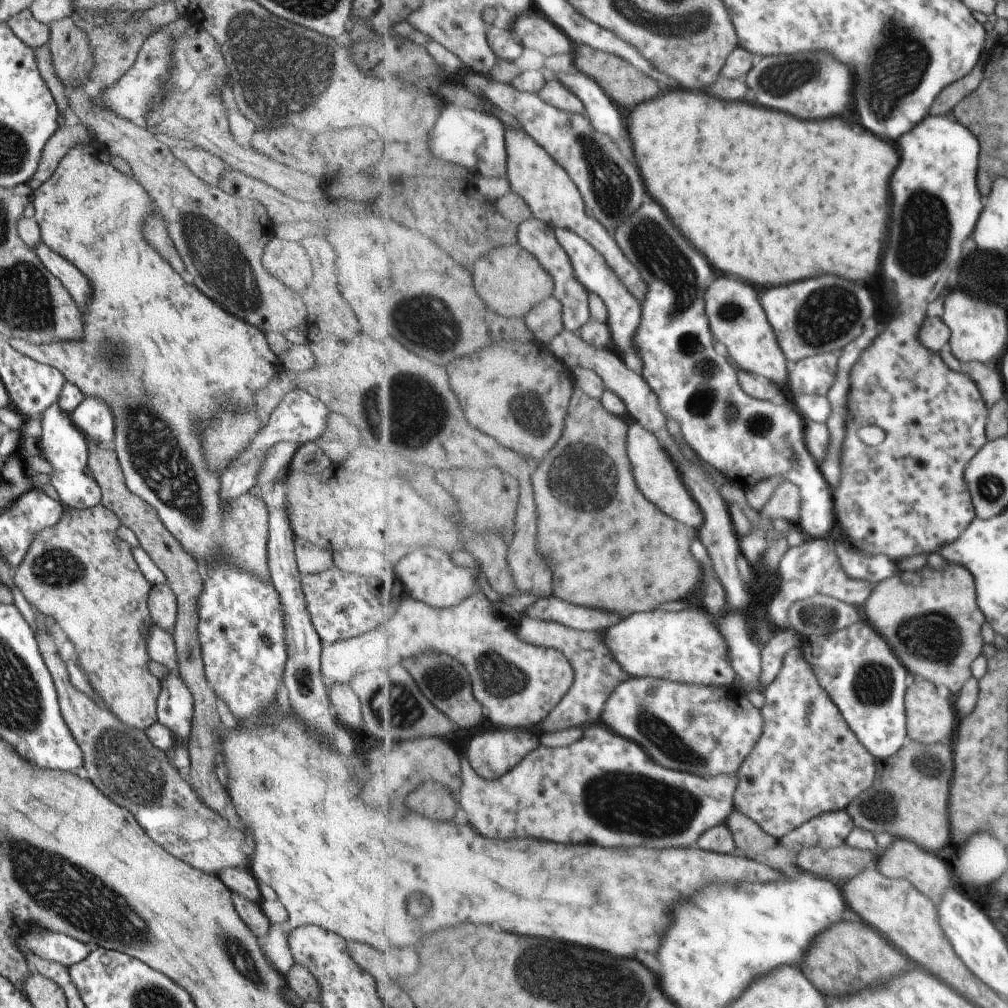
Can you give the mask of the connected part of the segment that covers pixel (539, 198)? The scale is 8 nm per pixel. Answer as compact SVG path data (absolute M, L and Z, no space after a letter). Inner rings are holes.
M506 128L508 160L506 172L512 190L520 194L530 206L535 218L546 222L556 229L569 229L581 235L591 246L595 247L613 269L618 279L629 289L629 292L642 303L648 291L647 282L641 271L634 265L619 243L605 226L594 216L587 216L585 201L581 191L560 164L525 130L508 130Z

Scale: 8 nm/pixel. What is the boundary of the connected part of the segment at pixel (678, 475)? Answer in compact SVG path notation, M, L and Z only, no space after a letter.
M628 421L628 455L632 462L634 478L644 495L675 520L698 529L705 522L704 511L686 485L685 478L674 458L669 454L660 438L639 421Z

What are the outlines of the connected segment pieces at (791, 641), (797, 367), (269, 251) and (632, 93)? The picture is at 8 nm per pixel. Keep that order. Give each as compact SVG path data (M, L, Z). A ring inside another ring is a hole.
M778 629L765 643L762 669L758 674L759 688L766 688L777 678L783 666L785 654L791 649L798 648L802 636L793 629Z
M820 354L792 365L788 386L793 394L827 396L838 370L839 358L835 354Z
M271 238L264 246L260 263L272 277L299 295L311 277L308 256L302 245L295 242ZM303 268L307 268L307 274Z
M576 43L576 48L574 62L577 68L582 73L595 79L616 104L621 104L625 108L633 108L639 102L644 103L645 100L653 100L653 98L661 95L661 86L659 86L657 79L646 75L644 71L639 70L624 58L611 54L610 52L597 50L591 45Z

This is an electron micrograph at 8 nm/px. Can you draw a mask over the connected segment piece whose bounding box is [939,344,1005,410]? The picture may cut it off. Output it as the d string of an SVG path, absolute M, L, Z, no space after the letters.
M950 344L945 345L944 349L939 353L953 370L963 371L978 384L989 410L1005 396L1005 394L1001 394L1001 392L1005 392L1003 378L1001 378L999 372L995 372L995 368L991 370L987 364L979 361L963 362L955 356Z

